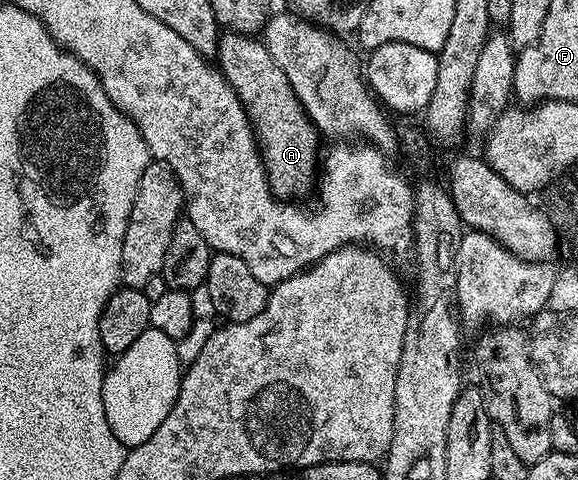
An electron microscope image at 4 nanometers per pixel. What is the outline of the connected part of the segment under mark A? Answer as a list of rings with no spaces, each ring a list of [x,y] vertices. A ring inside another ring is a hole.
[[[222,32],[217,38],[215,64],[235,91],[253,124],[273,196],[289,199],[294,196],[292,193],[312,190],[319,169],[319,132],[292,90],[283,67],[276,65],[264,41],[248,33]]]

